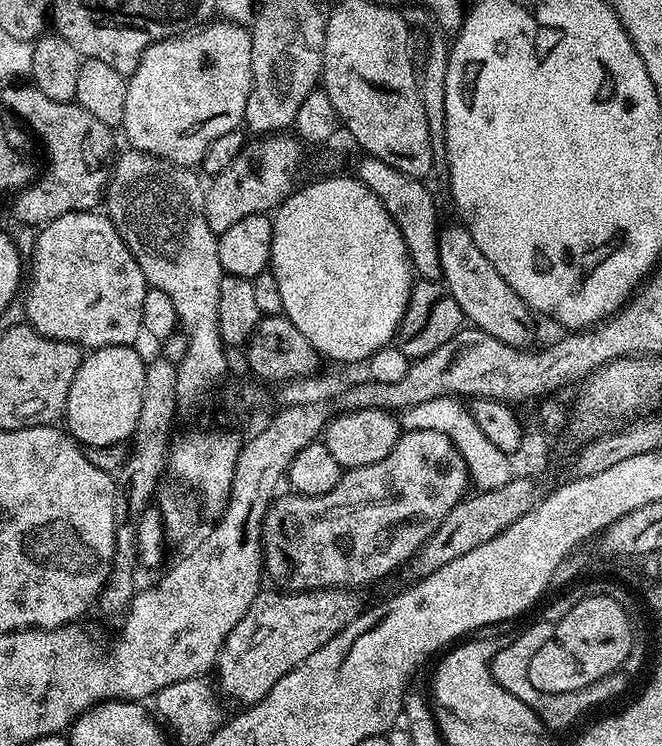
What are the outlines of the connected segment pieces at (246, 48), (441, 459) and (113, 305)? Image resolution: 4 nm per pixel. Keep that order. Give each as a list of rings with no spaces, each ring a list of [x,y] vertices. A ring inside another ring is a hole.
[[[209,22],[195,30],[172,37],[171,40],[160,40],[152,44],[140,55],[140,65],[134,70],[134,74],[127,77],[128,89],[126,90],[126,114],[122,125],[122,132],[128,135],[128,140],[137,152],[145,152],[151,156],[157,156],[163,160],[169,160],[172,164],[185,166],[199,165],[200,159],[206,154],[206,148],[210,142],[215,142],[221,134],[230,134],[230,130],[240,128],[244,124],[246,114],[246,98],[250,98],[250,86],[252,85],[252,34],[245,25],[235,22]]]
[[[438,430],[401,431],[394,450],[390,450],[390,454],[386,454],[386,458],[382,458],[382,462],[371,464],[370,466],[358,466],[357,468],[347,469],[341,475],[338,486],[334,486],[334,490],[330,490],[330,494],[322,494],[321,496],[302,496],[299,494],[287,494],[288,496],[284,496],[285,494],[277,495],[268,508],[268,513],[264,519],[263,571],[266,573],[267,579],[269,576],[276,583],[273,585],[283,593],[311,592],[313,590],[363,589],[363,584],[372,584],[375,580],[380,580],[383,576],[390,575],[395,568],[396,571],[403,569],[411,556],[434,534],[434,530],[438,530],[438,526],[442,526],[446,514],[450,514],[450,510],[454,510],[456,503],[464,499],[469,488],[470,477],[466,462],[462,458],[462,454],[458,454],[454,442],[450,442],[450,438],[446,438],[446,434],[438,434]]]
[[[100,210],[67,212],[51,220],[49,224],[43,225],[37,232],[40,233],[36,236],[36,249],[32,252],[32,277],[30,277],[29,280],[27,277],[26,291],[23,293],[23,296],[25,296],[22,296],[24,315],[27,323],[31,324],[34,330],[38,330],[38,334],[42,334],[46,338],[54,338],[62,342],[79,344],[81,349],[84,350],[109,348],[110,346],[118,346],[119,344],[135,345],[137,343],[135,340],[138,339],[139,336],[142,336],[144,332],[144,323],[142,322],[142,298],[146,294],[148,284],[144,280],[144,275],[138,266],[138,262],[134,258],[134,254],[130,254],[126,242],[122,242],[118,230],[108,221],[107,215]]]

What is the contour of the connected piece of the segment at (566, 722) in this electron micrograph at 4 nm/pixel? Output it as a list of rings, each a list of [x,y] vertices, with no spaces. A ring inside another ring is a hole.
[[[544,620],[530,625],[521,636],[516,636],[512,641],[509,639],[505,642],[502,650],[498,650],[498,654],[494,654],[491,663],[494,682],[498,682],[498,686],[502,686],[502,690],[510,690],[510,694],[514,694],[514,698],[522,698],[522,702],[526,702],[526,706],[530,706],[530,710],[534,710],[534,714],[549,730],[570,727],[579,716],[584,716],[591,708],[596,708],[599,704],[604,704],[607,700],[622,695],[628,688],[628,680],[624,677],[625,673],[619,671],[610,673],[606,678],[602,678],[590,686],[582,686],[582,690],[574,690],[566,694],[541,695],[540,692],[532,691],[532,685],[525,676],[528,656],[532,656],[532,652],[542,649],[542,646],[546,646],[546,642],[550,642],[552,629],[553,625],[547,624]]]

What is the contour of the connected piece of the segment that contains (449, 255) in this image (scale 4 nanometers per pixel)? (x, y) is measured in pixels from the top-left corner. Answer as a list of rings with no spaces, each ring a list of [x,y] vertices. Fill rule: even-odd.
[[[445,223],[438,238],[438,258],[442,262],[442,283],[447,288],[454,302],[458,302],[458,310],[462,310],[465,321],[471,327],[490,334],[490,338],[498,338],[511,348],[525,350],[533,347],[532,339],[536,336],[536,320],[528,303],[510,286],[506,286],[506,278],[494,270],[494,266],[486,259],[486,254],[478,250],[474,238],[465,230],[463,223]]]

